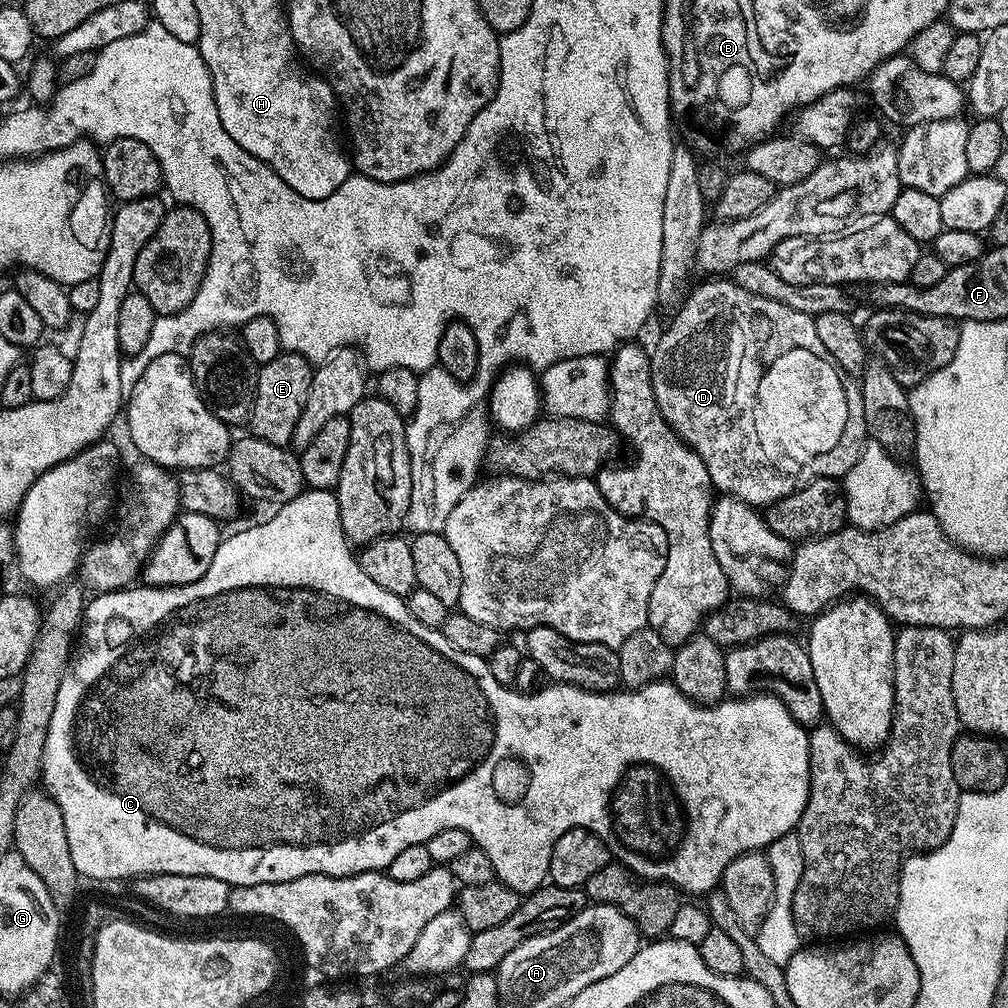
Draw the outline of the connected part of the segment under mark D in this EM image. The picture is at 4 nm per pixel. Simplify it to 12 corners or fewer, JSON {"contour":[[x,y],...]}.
{"contour":[[731,278],[693,287],[651,349],[662,418],[713,489],[753,506],[758,408],[790,352],[832,359],[813,317]]}

